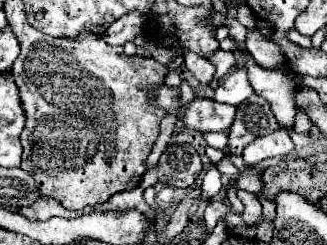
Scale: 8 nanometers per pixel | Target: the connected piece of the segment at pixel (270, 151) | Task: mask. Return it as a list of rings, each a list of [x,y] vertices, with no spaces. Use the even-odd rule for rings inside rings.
[[[274,131],[266,137],[258,137],[256,141],[252,141],[242,157],[244,157],[244,165],[246,167],[252,167],[264,159],[270,159],[270,157],[284,157],[288,155],[290,151],[294,149],[294,143],[290,139],[290,135],[286,131]]]

